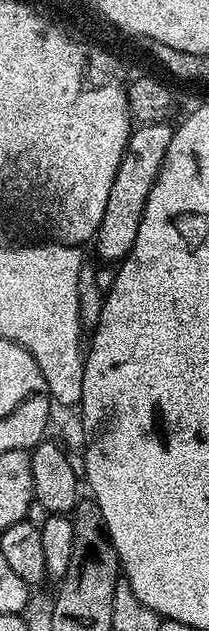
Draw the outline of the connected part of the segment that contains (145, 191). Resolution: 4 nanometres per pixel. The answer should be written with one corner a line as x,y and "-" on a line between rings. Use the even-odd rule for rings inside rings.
169,122
160,124
142,124
129,133
119,170
115,170
115,182
111,182
111,194
103,210
103,218
97,227
95,245
97,252
105,260
120,262
135,246
135,237
139,234
139,222
143,222
143,210
151,194
151,186
159,178
159,170
167,158
167,146
171,146
174,125

